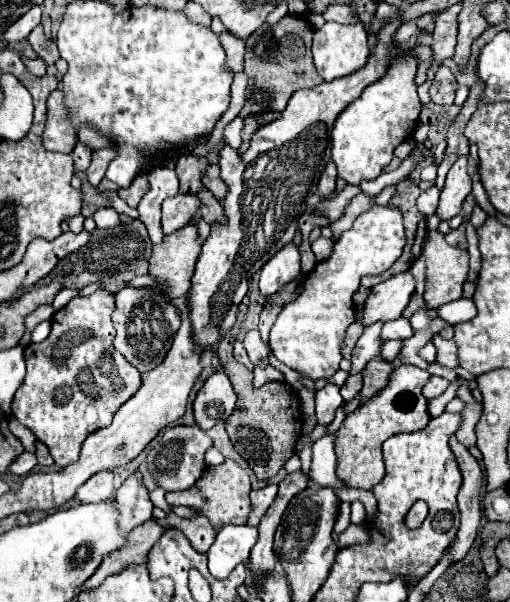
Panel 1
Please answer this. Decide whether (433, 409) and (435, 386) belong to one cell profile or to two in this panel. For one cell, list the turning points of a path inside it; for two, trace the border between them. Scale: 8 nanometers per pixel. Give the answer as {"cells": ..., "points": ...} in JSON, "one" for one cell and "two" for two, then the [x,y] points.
{"cells":"two","points":[[428,400],[442,395],[447,390],[450,383]]}

